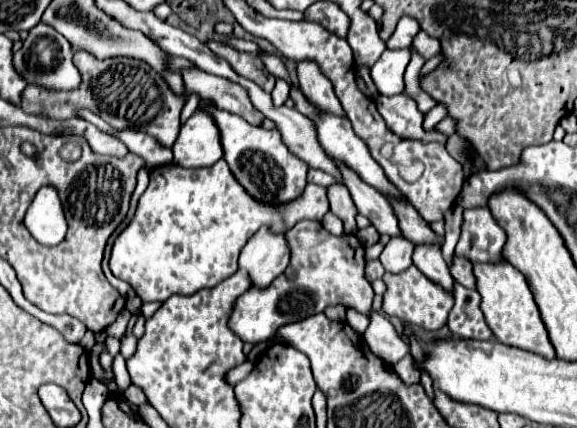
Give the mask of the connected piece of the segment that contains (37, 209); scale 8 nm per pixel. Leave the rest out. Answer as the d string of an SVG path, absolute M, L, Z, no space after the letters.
M41 188L29 206L29 232L43 244L59 244L67 222L53 188Z

